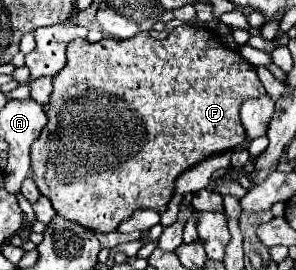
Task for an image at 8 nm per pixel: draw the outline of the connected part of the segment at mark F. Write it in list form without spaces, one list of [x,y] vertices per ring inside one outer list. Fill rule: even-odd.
[[[178,26],[172,30],[172,34],[168,34],[164,40],[156,40],[152,38],[148,32],[138,32],[134,38],[128,40],[114,40],[114,38],[102,38],[100,42],[88,42],[84,38],[80,40],[72,40],[72,44],[68,44],[66,50],[66,66],[56,74],[54,78],[54,90],[50,94],[50,102],[46,106],[46,116],[48,116],[48,124],[44,126],[44,132],[40,134],[40,138],[32,144],[32,178],[40,190],[42,196],[46,196],[54,210],[72,220],[78,222],[94,232],[114,232],[122,220],[130,218],[134,210],[140,208],[152,208],[152,210],[166,210],[174,188],[176,188],[176,180],[182,172],[186,172],[188,168],[196,166],[198,162],[228,152],[244,142],[248,142],[246,130],[240,122],[240,106],[244,100],[250,98],[262,98],[266,96],[266,90],[262,86],[262,82],[258,80],[256,68],[246,62],[238,52],[230,50],[228,46],[224,46],[220,42],[220,38],[204,28],[194,28],[194,26]]]

